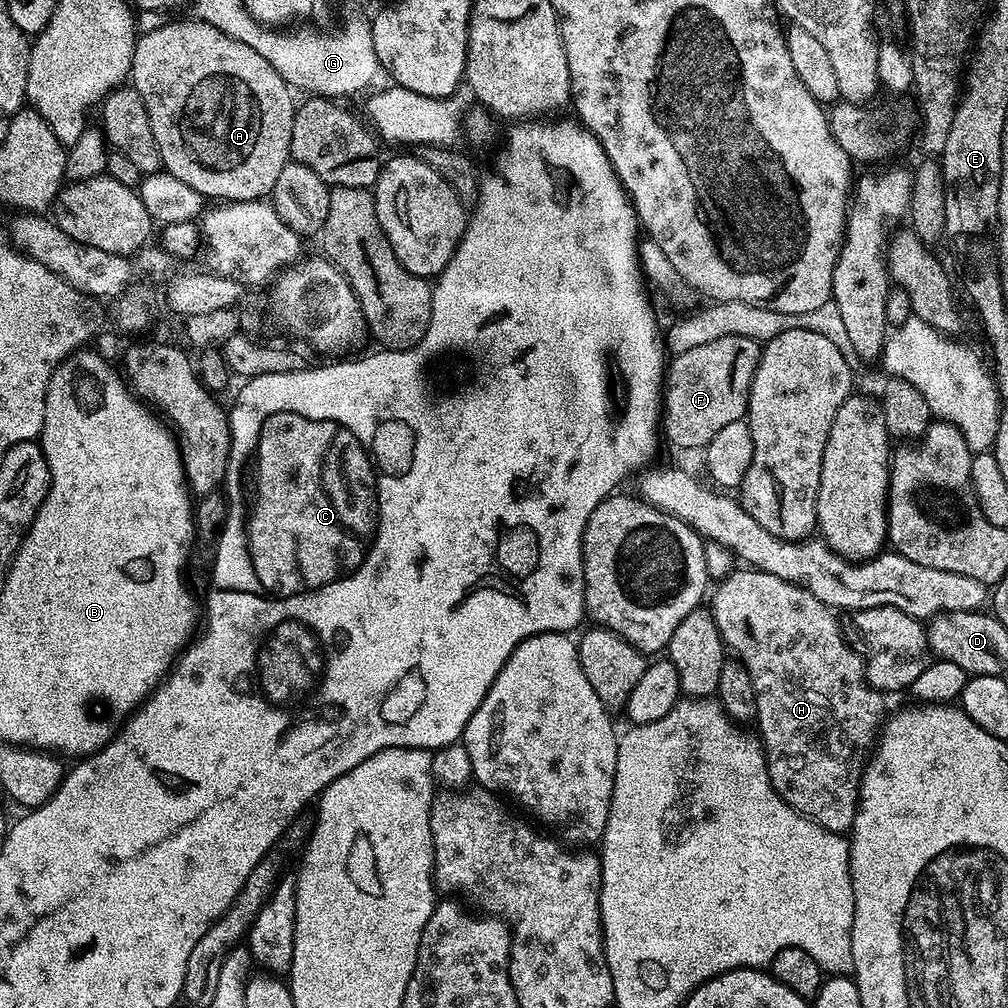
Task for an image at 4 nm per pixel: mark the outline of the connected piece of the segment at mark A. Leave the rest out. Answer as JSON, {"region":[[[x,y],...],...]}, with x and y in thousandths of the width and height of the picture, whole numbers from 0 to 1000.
{"region":[[[186,18],[180,24],[163,24],[160,28],[151,28],[147,33],[140,35],[135,41],[135,49],[131,51],[131,70],[129,72],[130,86],[135,88],[144,102],[145,113],[148,114],[149,129],[152,133],[152,141],[159,151],[159,161],[162,170],[179,181],[184,181],[192,187],[201,195],[222,200],[229,199],[250,199],[267,195],[276,178],[276,173],[280,167],[288,160],[288,137],[290,136],[290,122],[294,116],[295,104],[290,103],[291,88],[256,54],[256,50],[248,50],[248,46],[243,46],[241,42],[236,42],[236,38],[228,38],[220,34],[212,26],[208,26],[203,20]]]}

